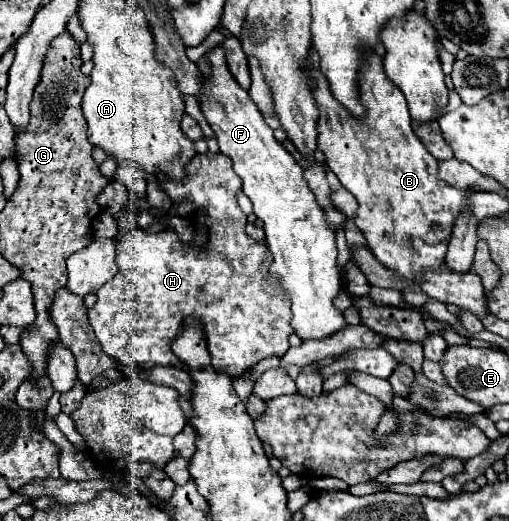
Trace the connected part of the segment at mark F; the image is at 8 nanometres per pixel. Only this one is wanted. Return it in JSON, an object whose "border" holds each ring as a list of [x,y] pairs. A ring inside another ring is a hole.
{"border":[[[222,47],[212,49],[208,57],[212,63],[212,79],[204,81],[202,97],[198,97],[200,107],[218,139],[220,153],[232,159],[234,171],[242,179],[242,191],[254,205],[254,215],[264,223],[266,243],[274,257],[268,271],[280,275],[280,287],[292,301],[290,323],[296,335],[302,341],[326,339],[348,327],[344,313],[334,307],[334,297],[342,289],[342,271],[336,261],[336,231],[306,185],[302,167],[282,143],[274,139],[274,131],[266,125],[248,91],[244,91],[228,71]]]}

